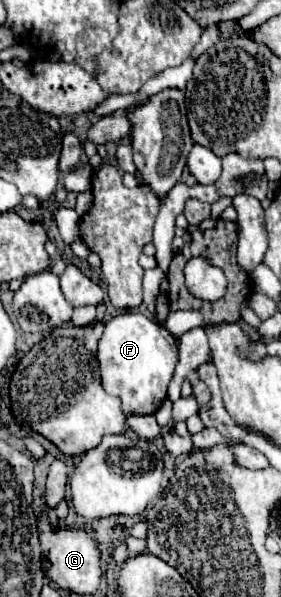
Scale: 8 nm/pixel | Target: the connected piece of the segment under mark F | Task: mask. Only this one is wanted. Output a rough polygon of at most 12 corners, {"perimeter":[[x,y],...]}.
{"perimeter":[[148,316],[104,324],[104,390],[124,412],[154,414],[178,340]]}

